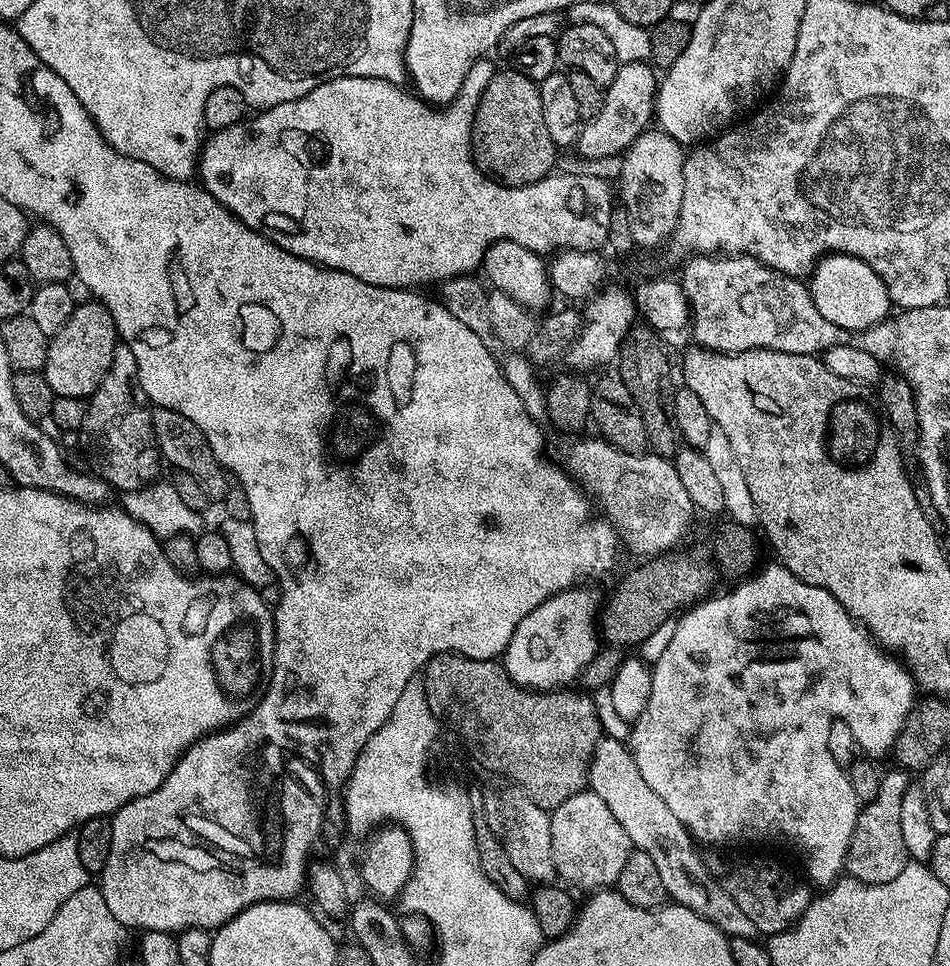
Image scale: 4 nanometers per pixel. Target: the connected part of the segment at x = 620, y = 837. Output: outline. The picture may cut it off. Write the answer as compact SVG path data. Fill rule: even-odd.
M585 790L566 798L562 806L551 809L550 815L550 842L557 877L564 879L565 885L573 884L568 885L573 889L604 890L615 885L622 866L626 866L626 858L630 858L634 849L626 830L610 814L606 802L598 794Z

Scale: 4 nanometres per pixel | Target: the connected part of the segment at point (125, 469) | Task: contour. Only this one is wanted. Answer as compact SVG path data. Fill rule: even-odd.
M117 343L114 358L110 362L110 370L106 378L98 386L98 390L87 401L86 418L78 430L78 436L84 439L84 452L88 455L87 467L99 476L109 489L123 494L138 491L148 487L161 474L160 464L162 457L160 449L156 446L156 436L152 433L152 409L147 394L142 390L138 378L138 361L134 359L134 350L131 344Z

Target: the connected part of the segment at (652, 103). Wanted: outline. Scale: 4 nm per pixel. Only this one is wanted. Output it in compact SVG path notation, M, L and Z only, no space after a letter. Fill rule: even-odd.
M648 62L621 64L614 82L607 85L602 110L598 110L594 118L583 121L575 151L580 151L588 160L608 160L625 153L640 135L649 131L656 110L658 76L655 74L653 65Z

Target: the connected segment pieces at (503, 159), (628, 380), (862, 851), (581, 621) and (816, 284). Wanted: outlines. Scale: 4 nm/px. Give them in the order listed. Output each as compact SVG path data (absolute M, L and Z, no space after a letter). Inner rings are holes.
M515 70L497 71L496 76L490 80L490 86L486 86L478 102L478 110L474 114L472 159L491 180L505 184L508 188L517 188L546 178L557 167L556 155L557 146L546 131L546 122L542 118L542 98L537 81L526 78Z
M634 326L620 345L616 366L624 384L623 389L639 410L646 428L649 451L673 459L682 444L681 431L674 417L676 384L672 382L670 364L658 339L659 335L653 329Z
M893 769L881 775L878 794L869 804L861 807L856 819L856 829L848 851L846 872L847 875L862 881L863 884L890 882L902 872L910 858L905 850L905 843L902 842L902 826L899 825L902 795L908 789L910 776L905 769Z
M588 586L554 594L530 610L502 653L504 672L520 688L537 692L563 689L577 679L598 651L598 600ZM597 640L597 644L596 644Z
M833 252L816 261L810 273L810 291L818 314L849 334L866 330L890 315L892 303L885 283L870 266L866 266L866 262L841 252Z

